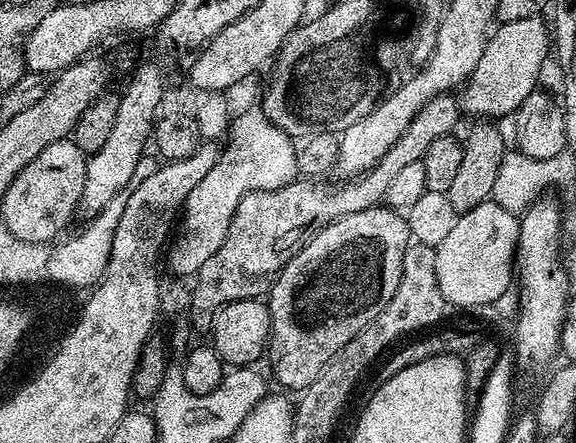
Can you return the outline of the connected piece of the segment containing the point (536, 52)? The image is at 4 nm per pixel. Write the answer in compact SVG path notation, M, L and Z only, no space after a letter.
M541 17L525 18L524 20L512 20L503 22L487 37L484 56L480 56L480 61L470 74L464 89L460 94L460 106L478 120L499 120L507 114L513 115L524 104L524 100L533 90L539 89L538 77L542 74L542 65L546 62L546 57L552 54L552 30L549 25L542 23Z

